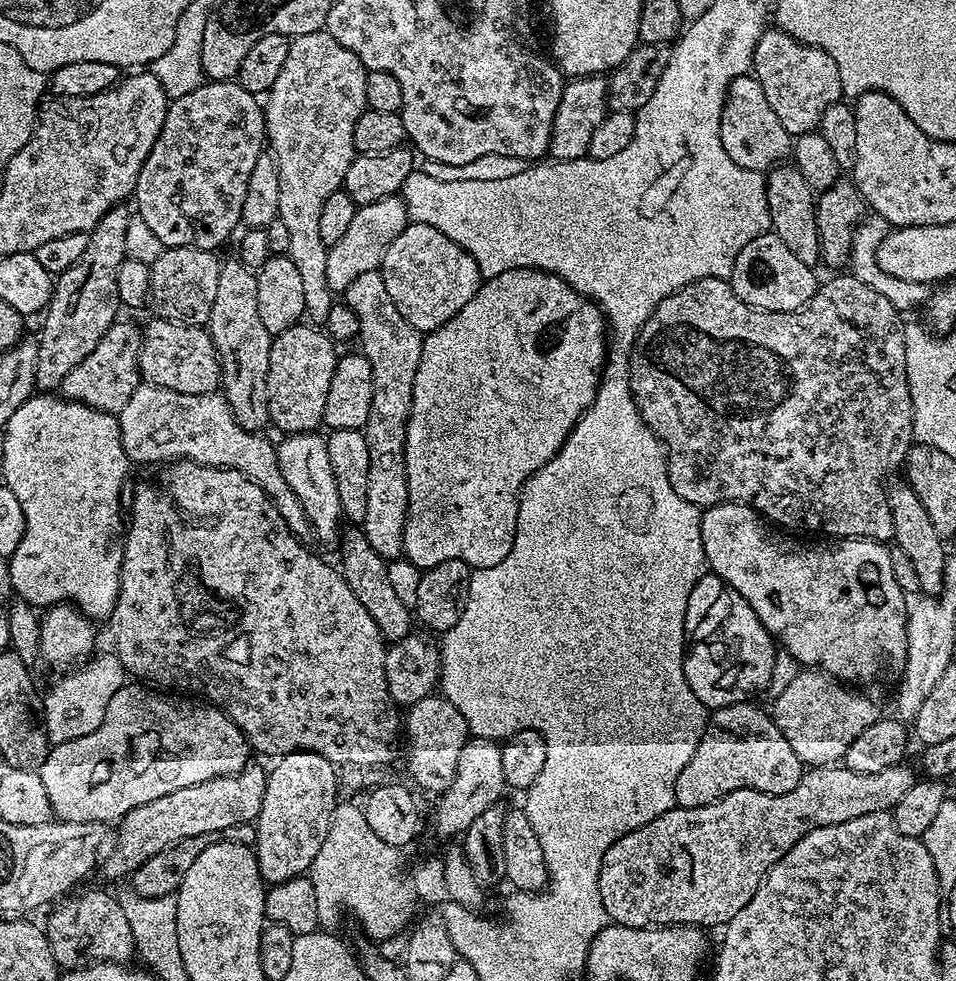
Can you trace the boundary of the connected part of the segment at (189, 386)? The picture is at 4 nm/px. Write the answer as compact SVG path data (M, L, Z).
M149 319L148 325L142 328L142 347L138 359L141 377L153 388L174 390L178 394L206 394L216 392L221 387L220 367L207 327L197 326L192 322L175 320Z

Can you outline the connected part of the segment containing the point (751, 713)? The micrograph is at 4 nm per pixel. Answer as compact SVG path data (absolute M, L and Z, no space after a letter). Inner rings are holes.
M741 702L725 708L717 708L709 716L712 717L709 718L704 733L702 731L699 733L696 749L690 762L682 766L682 770L676 776L675 784L672 785L676 795L675 807L697 808L713 804L715 800L720 800L734 790L758 790L766 794L786 794L786 790L794 790L794 786L798 786L798 782L806 771L806 765L798 758L798 754L794 754L794 750L790 750L790 742L782 738L780 731L765 713L763 716L754 705Z

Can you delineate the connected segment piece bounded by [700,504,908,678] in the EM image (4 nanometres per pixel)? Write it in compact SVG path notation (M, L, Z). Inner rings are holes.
M716 504L712 508L703 509L700 518L700 537L702 538L707 567L719 576L725 584L729 584L752 607L764 629L779 641L783 651L790 653L800 666L807 666L812 670L823 670L832 678L878 675L884 668L884 664L880 660L887 658L888 647L893 644L896 650L903 649L906 642L904 624L908 621L908 608L906 603L904 604L906 594L898 586L898 582L892 573L892 558L889 549L887 547L884 549L882 545L875 544L875 539L872 538L844 538L839 541L840 548L799 548L796 544L783 544L778 537L772 536L771 530L773 531L767 523L757 519L752 508L745 504Z

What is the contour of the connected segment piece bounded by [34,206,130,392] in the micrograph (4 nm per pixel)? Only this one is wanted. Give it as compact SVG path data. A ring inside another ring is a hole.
M120 206L111 208L99 220L95 228L87 233L86 250L82 250L74 264L55 279L35 347L34 384L39 391L55 391L66 374L93 352L117 319L116 310L119 310L120 303L116 296L116 270L126 256L124 242L130 219L129 213L124 213L122 209Z

